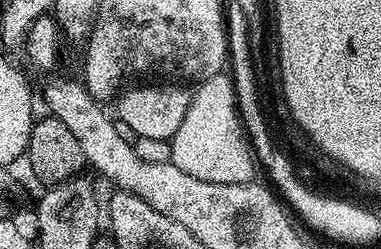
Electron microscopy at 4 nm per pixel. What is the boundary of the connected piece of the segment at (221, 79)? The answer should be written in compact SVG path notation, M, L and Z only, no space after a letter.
M227 72L214 75L195 86L186 119L182 119L182 127L178 127L170 142L172 164L182 167L186 175L194 175L194 179L242 185L251 182L258 170L244 122L240 120L236 86Z

